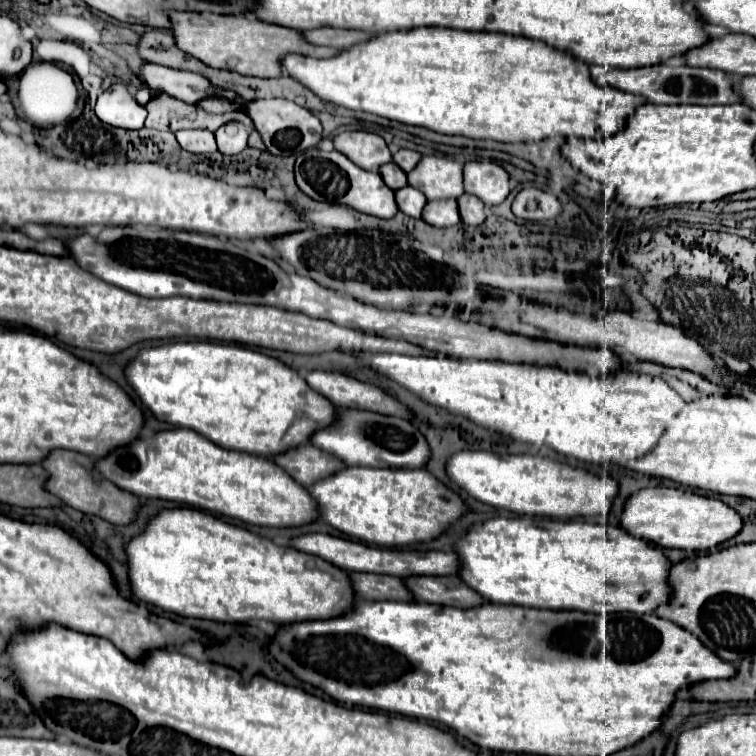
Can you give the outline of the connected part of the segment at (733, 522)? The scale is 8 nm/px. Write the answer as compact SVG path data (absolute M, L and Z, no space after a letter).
M643 488L631 494L619 516L619 526L637 538L661 548L681 548L681 550L709 550L733 538L741 526L741 516L717 498L699 496L685 488Z

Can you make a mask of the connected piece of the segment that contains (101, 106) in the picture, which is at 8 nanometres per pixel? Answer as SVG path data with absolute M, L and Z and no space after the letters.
M117 82L97 98L95 114L101 122L109 126L143 128L147 110L131 98L125 84Z

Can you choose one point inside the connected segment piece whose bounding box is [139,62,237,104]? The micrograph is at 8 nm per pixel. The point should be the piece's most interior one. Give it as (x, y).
(189, 87)

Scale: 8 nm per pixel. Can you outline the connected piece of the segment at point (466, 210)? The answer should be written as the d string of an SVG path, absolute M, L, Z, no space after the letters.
M463 194L457 198L459 204L459 214L461 214L461 222L467 226L479 226L485 220L485 204L471 196L471 194Z

